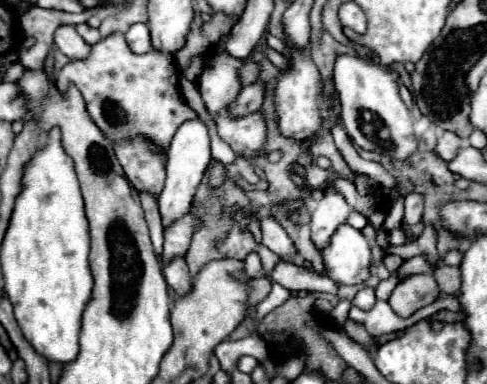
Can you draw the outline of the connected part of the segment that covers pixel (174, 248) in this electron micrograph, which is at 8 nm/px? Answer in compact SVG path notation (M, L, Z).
M189 211L183 221L175 221L171 229L165 229L165 245L163 245L163 263L171 261L173 257L185 255L191 243L191 235L197 231L201 221Z

